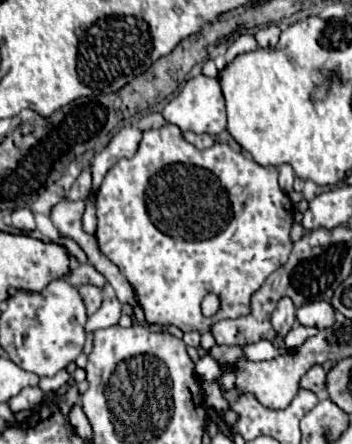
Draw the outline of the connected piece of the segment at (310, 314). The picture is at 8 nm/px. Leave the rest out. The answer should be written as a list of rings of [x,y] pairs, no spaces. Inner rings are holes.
[[[325,301],[305,303],[305,307],[297,309],[297,321],[301,325],[313,325],[313,327],[331,327],[333,325],[333,307]]]

